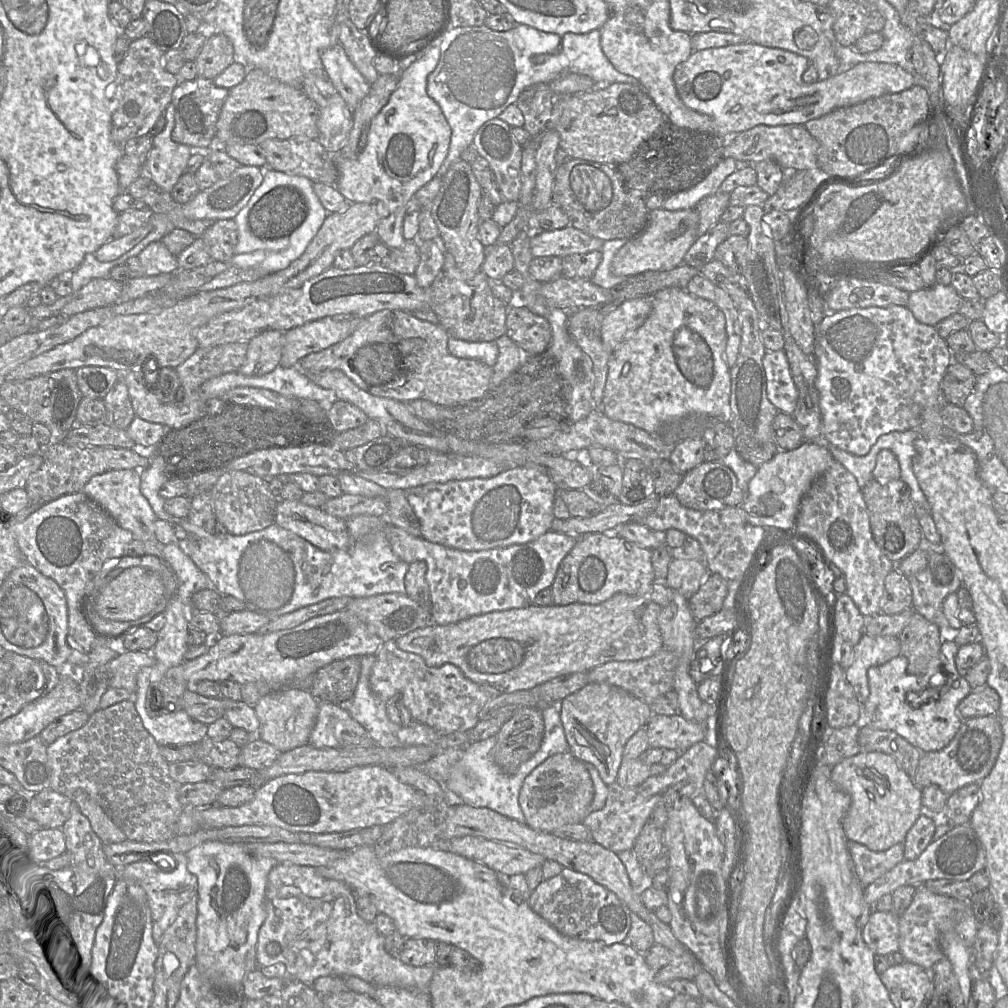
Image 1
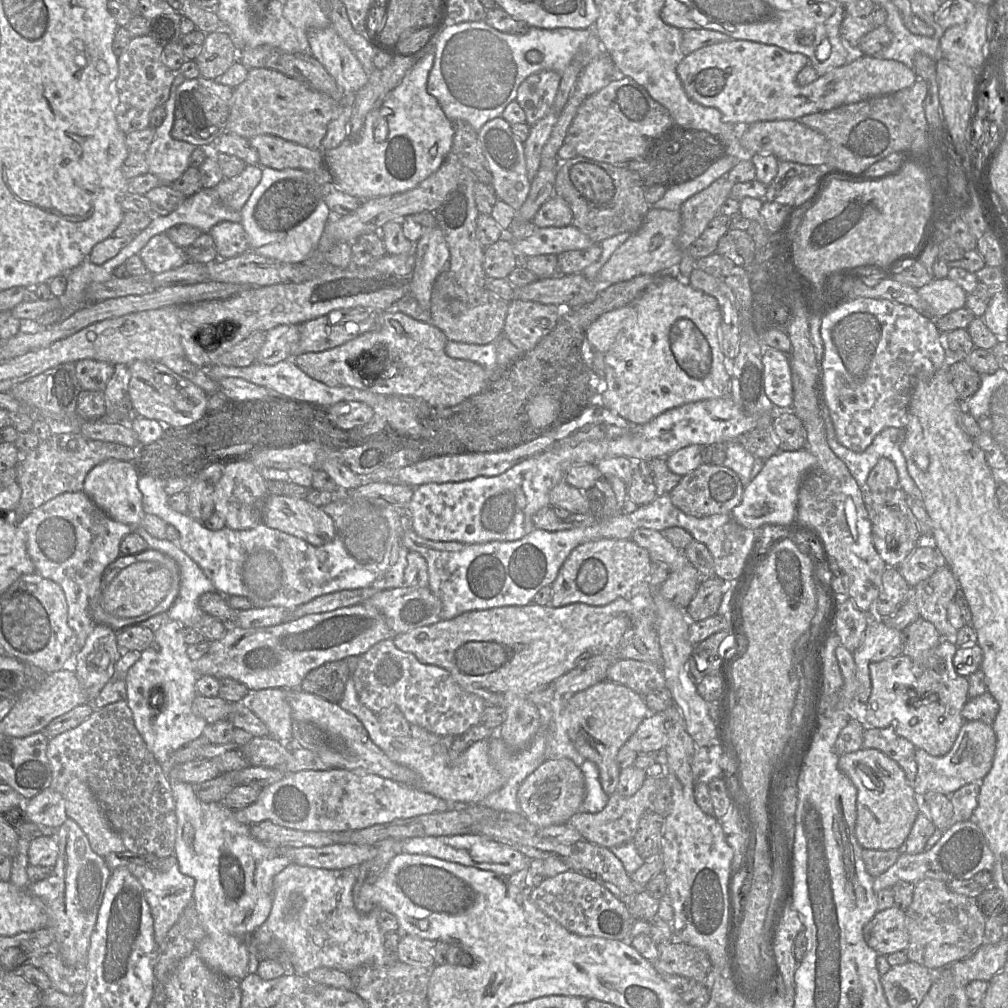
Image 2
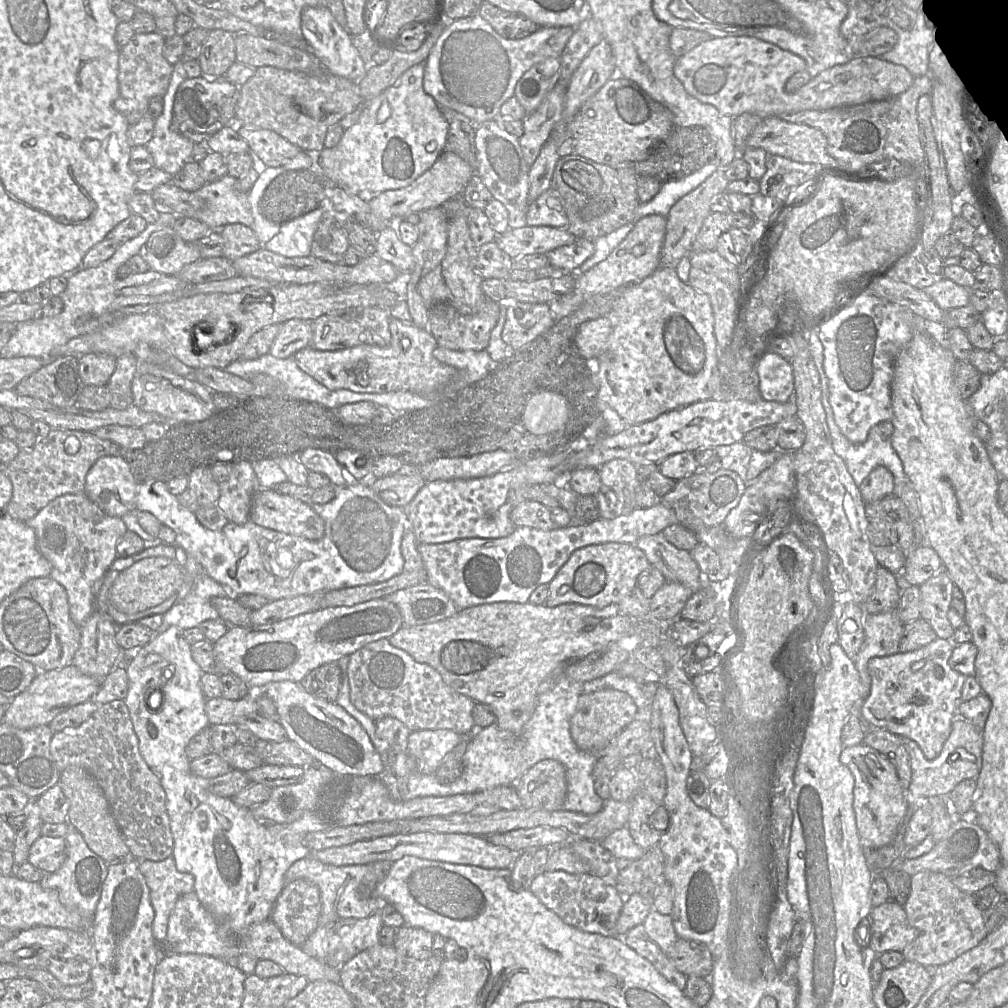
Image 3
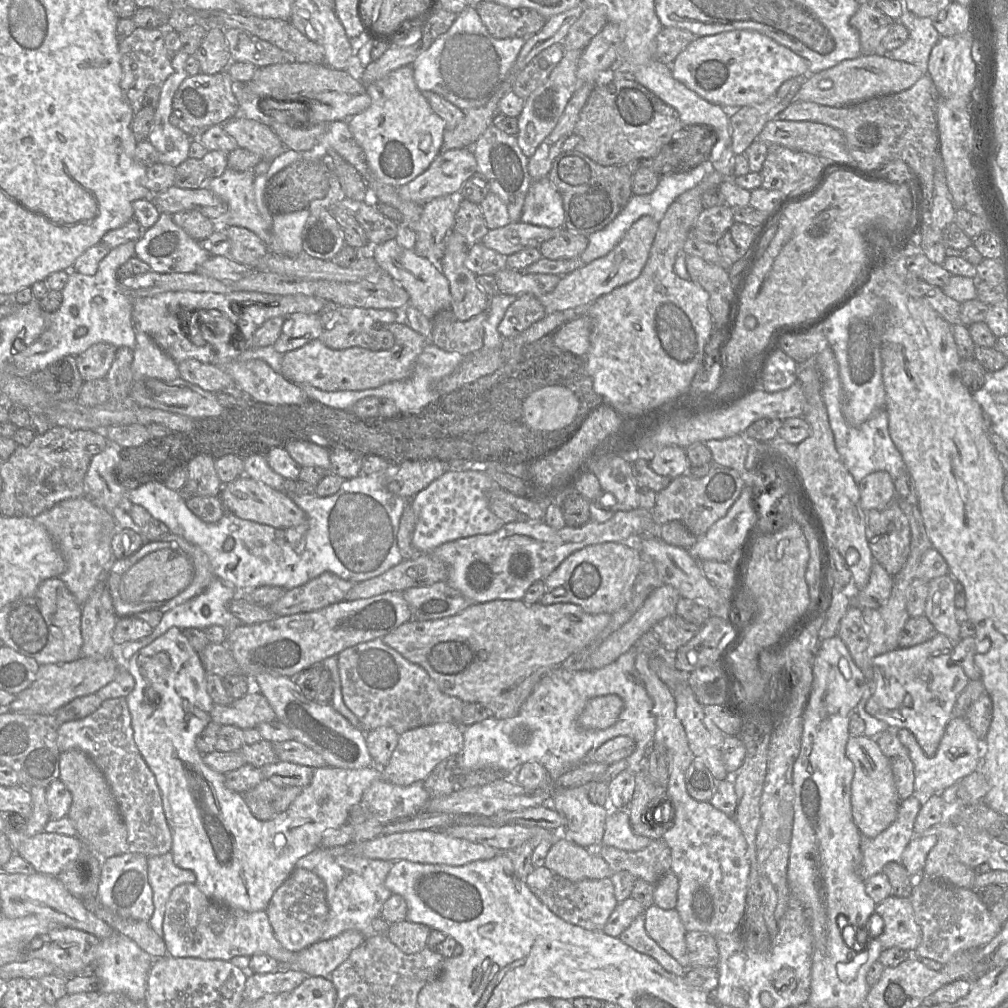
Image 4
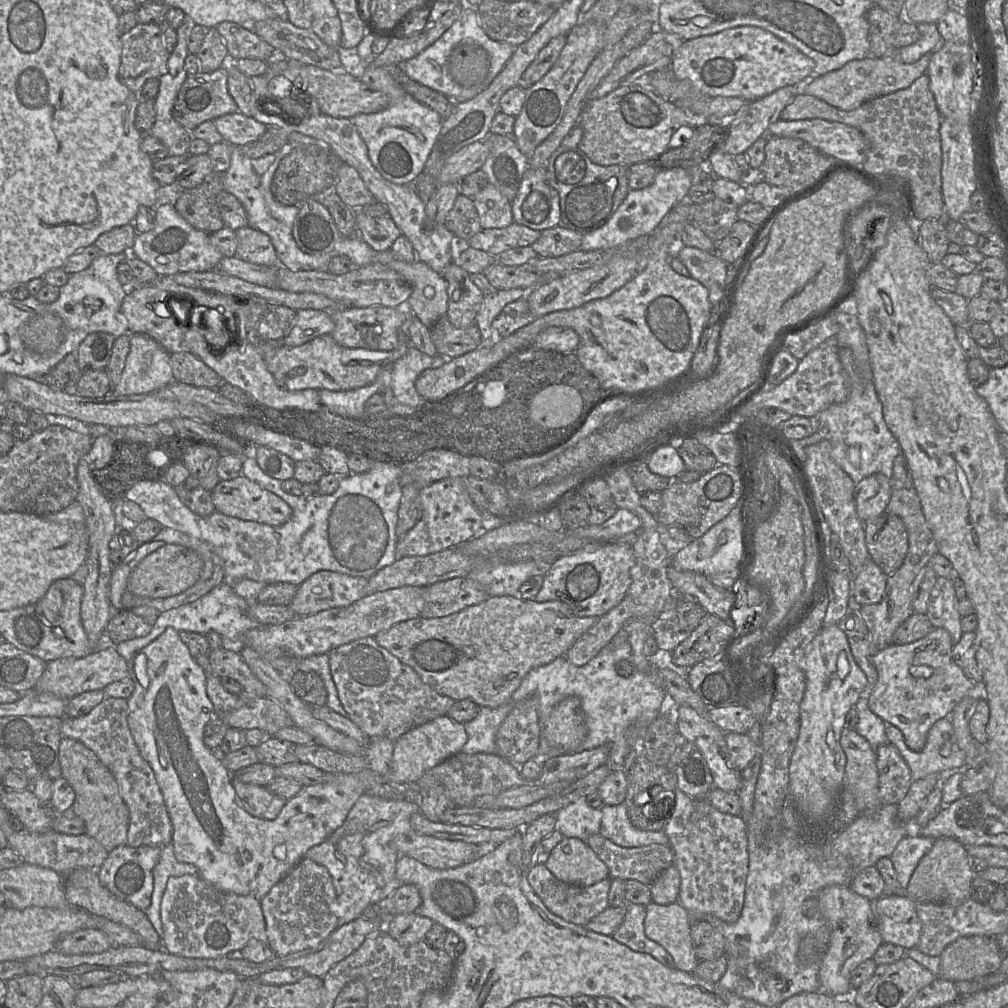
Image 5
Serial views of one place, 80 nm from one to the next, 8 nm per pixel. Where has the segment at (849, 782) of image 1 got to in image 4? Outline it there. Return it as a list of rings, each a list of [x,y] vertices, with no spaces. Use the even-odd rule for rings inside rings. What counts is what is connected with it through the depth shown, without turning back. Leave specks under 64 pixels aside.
[[[864,735],[850,736],[845,753],[854,765],[851,783],[853,820],[863,837],[874,838],[894,822],[901,802],[895,787],[891,763],[876,741]]]

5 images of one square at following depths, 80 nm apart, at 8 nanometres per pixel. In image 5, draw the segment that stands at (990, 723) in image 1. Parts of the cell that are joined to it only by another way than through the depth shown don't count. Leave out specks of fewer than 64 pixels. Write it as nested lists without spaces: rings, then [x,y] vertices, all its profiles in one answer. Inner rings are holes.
[[[942,718],[932,725],[927,735],[926,744],[920,751],[914,751],[906,745],[902,732],[896,726],[886,723],[885,733],[890,743],[897,747],[909,766],[913,781],[922,779],[933,773],[950,773],[963,770],[967,767],[965,753],[957,743],[950,718]]]

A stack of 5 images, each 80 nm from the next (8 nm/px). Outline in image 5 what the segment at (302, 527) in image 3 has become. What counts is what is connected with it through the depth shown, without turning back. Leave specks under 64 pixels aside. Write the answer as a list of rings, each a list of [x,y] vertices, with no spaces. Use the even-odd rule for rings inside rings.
[[[243,475],[231,480],[220,480],[210,494],[216,511],[241,520],[279,526],[292,515],[292,508],[282,498]]]

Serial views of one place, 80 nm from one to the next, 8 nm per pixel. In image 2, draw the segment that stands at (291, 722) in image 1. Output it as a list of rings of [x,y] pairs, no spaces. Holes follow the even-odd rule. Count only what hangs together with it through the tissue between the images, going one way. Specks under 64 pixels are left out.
[[[283,688],[262,689],[247,698],[249,708],[266,725],[269,736],[291,745],[291,706]]]

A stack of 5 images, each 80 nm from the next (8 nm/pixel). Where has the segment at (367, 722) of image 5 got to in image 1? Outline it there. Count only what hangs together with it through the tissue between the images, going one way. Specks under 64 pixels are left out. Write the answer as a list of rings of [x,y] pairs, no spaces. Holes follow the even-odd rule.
[[[395,640],[384,641],[375,653],[369,685],[384,702],[400,694],[412,720],[431,727],[440,736],[473,728],[479,722],[480,712],[492,698],[455,665],[447,663],[430,667],[419,655],[399,649]]]

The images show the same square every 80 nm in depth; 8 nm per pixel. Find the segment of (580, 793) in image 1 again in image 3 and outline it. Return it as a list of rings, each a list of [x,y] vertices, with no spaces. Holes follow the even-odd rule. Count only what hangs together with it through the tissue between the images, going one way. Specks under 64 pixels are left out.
[[[543,760],[535,764],[514,785],[522,808],[563,809],[567,794],[566,770],[556,760]]]

